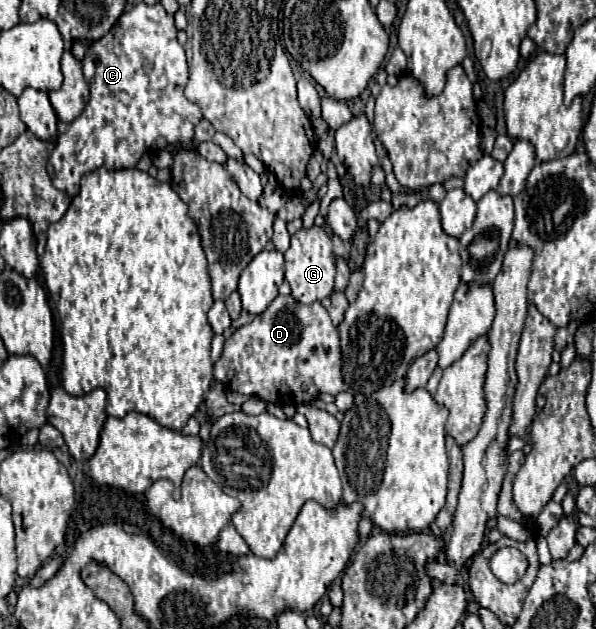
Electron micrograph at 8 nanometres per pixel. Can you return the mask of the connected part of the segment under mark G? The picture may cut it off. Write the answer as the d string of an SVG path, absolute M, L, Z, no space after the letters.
M312 226L310 230L298 230L292 236L290 248L284 252L284 276L292 288L292 298L300 304L312 304L328 298L334 292L334 274L336 266L330 236L318 226Z

